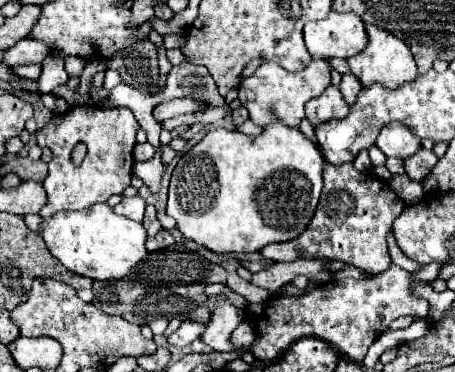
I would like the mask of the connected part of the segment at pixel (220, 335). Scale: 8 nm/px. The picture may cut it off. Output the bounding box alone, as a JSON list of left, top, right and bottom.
[200,300,251,352]

